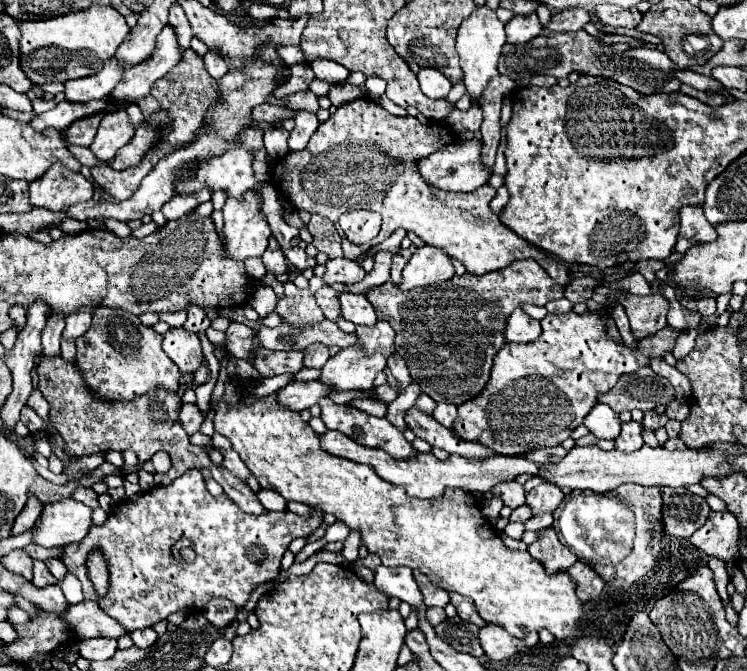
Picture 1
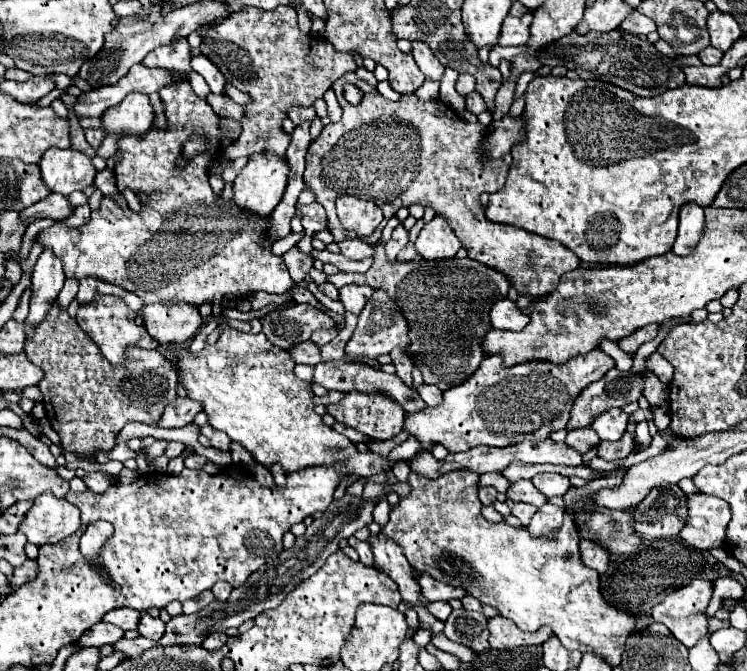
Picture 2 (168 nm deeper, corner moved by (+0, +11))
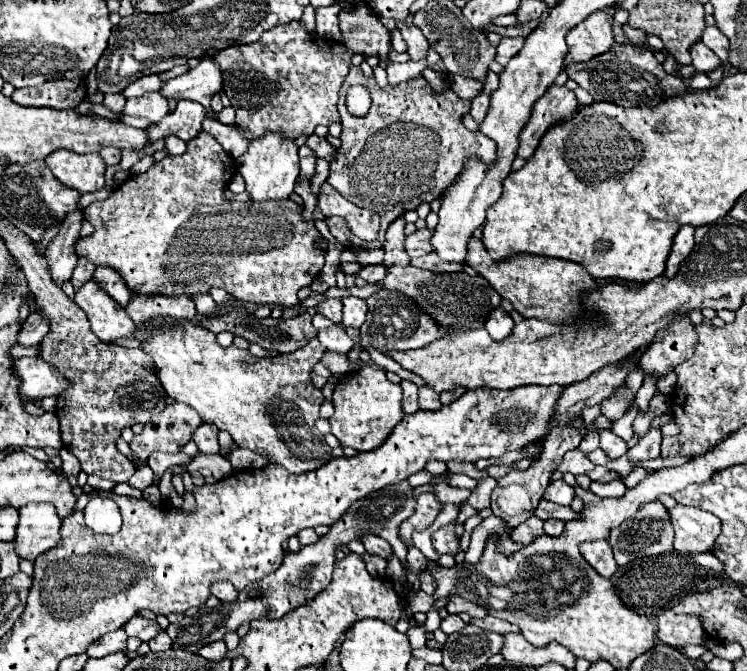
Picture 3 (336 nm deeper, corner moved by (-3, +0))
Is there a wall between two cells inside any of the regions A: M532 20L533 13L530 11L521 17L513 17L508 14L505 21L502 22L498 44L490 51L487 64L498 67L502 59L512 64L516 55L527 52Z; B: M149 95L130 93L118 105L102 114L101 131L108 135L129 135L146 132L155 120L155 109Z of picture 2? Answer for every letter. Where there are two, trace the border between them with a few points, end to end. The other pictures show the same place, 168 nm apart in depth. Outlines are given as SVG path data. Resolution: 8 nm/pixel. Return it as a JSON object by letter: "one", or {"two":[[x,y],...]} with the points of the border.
{"A":{"two":[[526,44],[511,45],[497,45]]},"B":"one"}

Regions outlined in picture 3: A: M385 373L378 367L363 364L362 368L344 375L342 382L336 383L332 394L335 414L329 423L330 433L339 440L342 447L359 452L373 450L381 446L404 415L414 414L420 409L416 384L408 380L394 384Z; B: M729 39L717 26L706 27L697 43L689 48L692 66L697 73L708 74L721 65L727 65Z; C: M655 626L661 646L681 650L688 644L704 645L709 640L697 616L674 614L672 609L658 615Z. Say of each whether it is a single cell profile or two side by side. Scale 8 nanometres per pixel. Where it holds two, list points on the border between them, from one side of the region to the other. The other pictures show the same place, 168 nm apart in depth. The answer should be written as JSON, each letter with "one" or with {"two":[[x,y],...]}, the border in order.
{"A":{"two":[[400,384],[400,405],[404,414]]},"B":{"two":[[699,39],[712,51],[723,64]]},"C":"one"}

